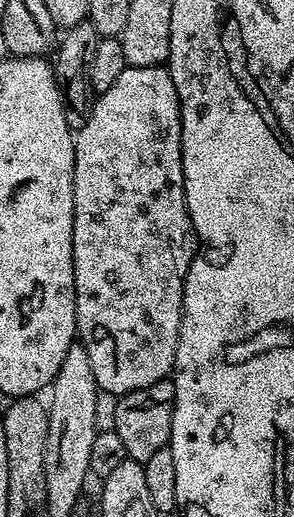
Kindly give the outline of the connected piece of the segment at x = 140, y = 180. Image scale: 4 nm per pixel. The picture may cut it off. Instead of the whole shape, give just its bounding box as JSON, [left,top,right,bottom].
[72,65,198,395]

